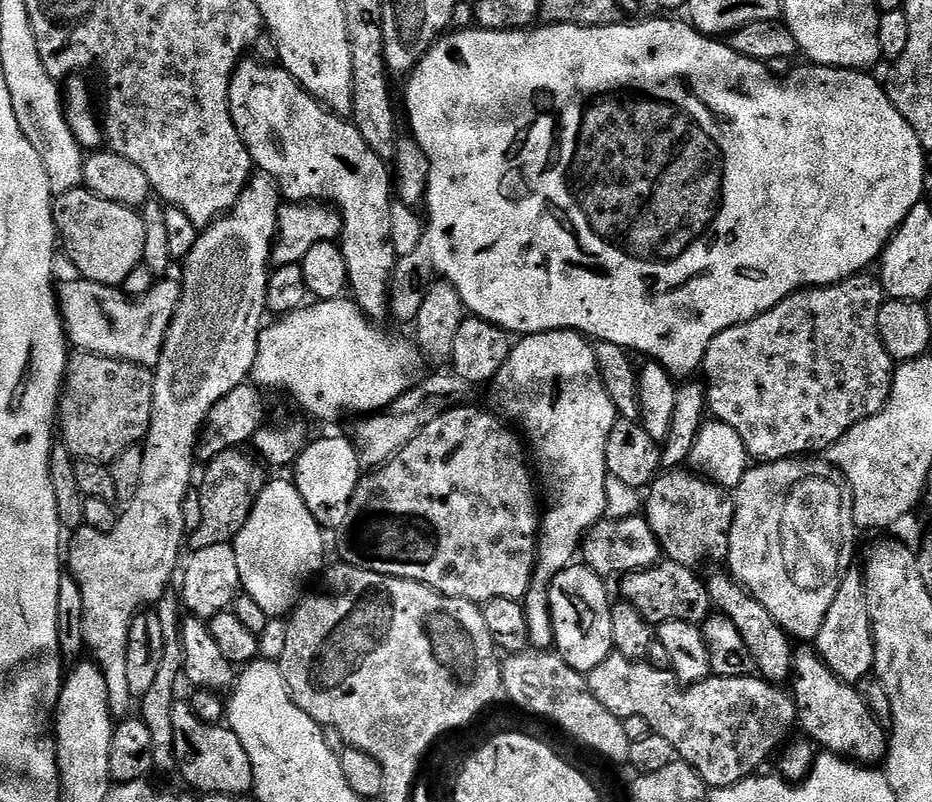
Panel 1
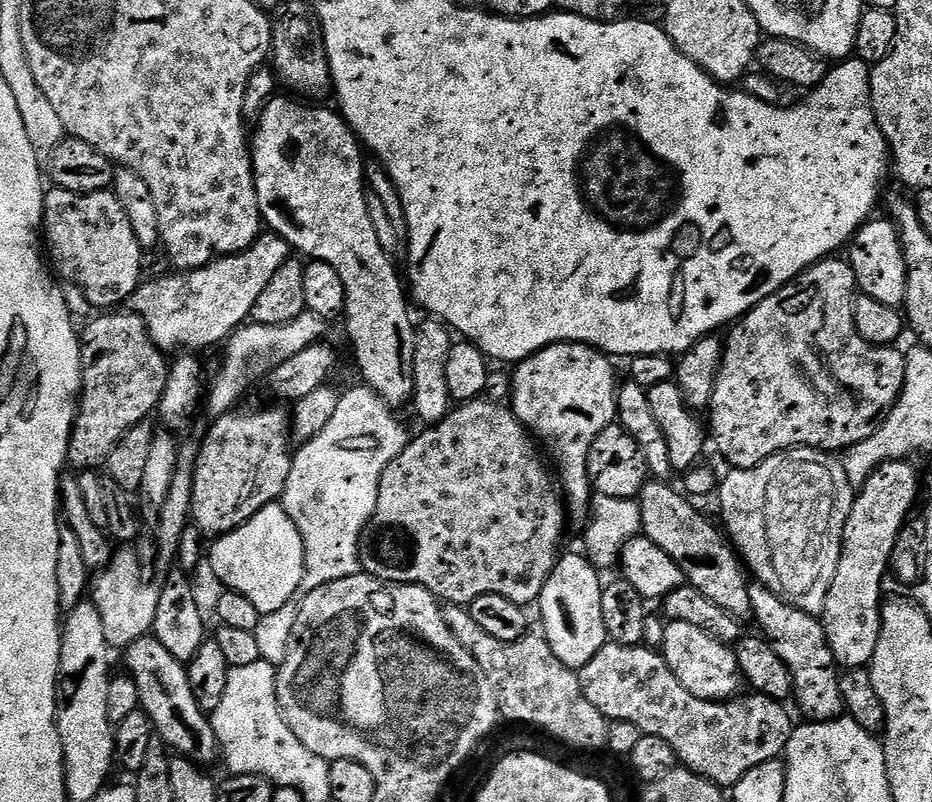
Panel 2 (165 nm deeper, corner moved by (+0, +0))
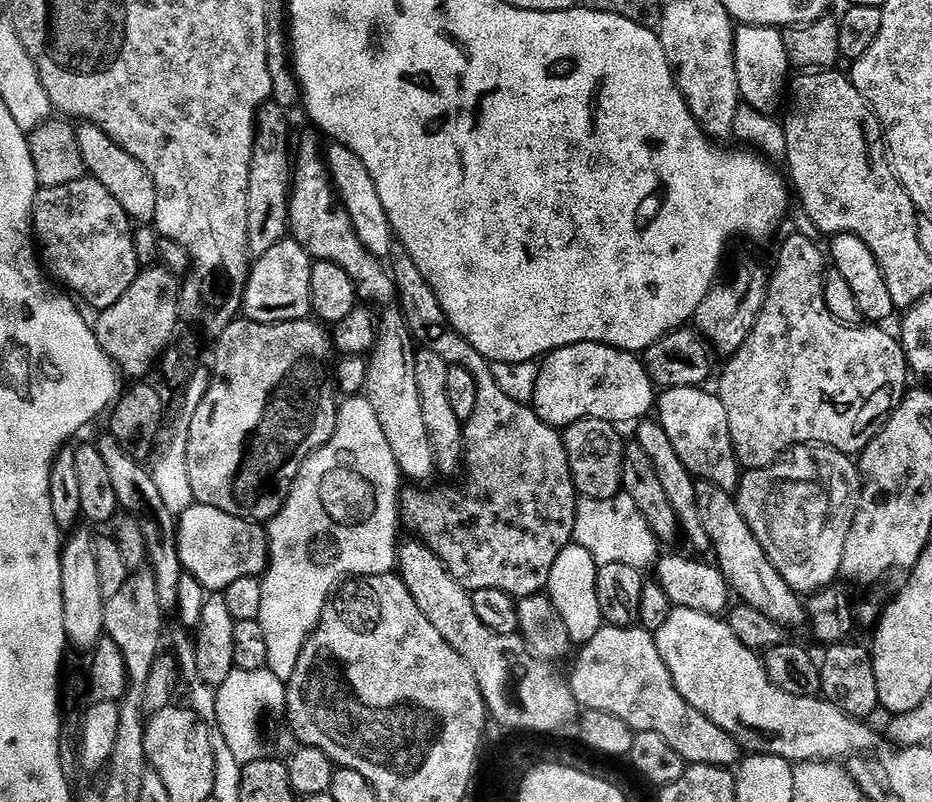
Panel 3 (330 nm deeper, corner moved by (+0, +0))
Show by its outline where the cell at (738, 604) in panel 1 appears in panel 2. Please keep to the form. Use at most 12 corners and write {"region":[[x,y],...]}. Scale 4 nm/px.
{"region":[[668,482],[638,503],[643,535],[685,581],[751,621],[736,549]]}

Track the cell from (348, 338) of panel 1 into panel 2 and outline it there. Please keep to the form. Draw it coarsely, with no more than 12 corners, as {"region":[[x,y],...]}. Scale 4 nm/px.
{"region":[[307,310],[294,322],[248,322],[223,345],[206,392],[209,417],[239,405],[259,364],[275,366],[325,339]]}

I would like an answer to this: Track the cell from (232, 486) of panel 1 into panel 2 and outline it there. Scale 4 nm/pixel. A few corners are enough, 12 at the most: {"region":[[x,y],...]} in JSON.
{"region":[[280,408],[213,419],[192,469],[205,538],[279,501],[294,455]]}

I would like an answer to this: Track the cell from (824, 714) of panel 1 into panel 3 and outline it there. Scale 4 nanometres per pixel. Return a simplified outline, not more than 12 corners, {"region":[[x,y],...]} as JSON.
{"region":[[731,492],[700,497],[720,573],[775,624],[806,604],[774,570]]}

